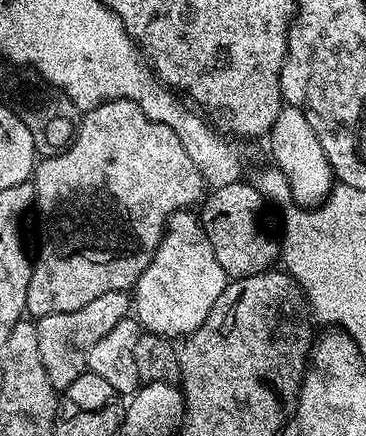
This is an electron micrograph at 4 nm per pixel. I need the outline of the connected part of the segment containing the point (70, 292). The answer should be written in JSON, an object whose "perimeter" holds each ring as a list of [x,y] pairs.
{"perimeter":[[[104,102],[101,106],[95,106],[87,111],[83,118],[84,123],[79,123],[68,148],[52,158],[41,157],[34,167],[34,210],[40,213],[40,234],[44,237],[44,243],[40,246],[40,255],[35,255],[32,263],[30,284],[26,288],[26,311],[36,320],[58,312],[74,312],[78,308],[86,308],[90,300],[98,300],[98,296],[106,296],[106,292],[131,291],[142,276],[142,272],[146,272],[154,252],[160,247],[164,231],[168,229],[169,217],[180,210],[192,208],[192,205],[195,207],[206,190],[206,179],[201,174],[199,166],[194,164],[194,160],[190,160],[186,148],[182,148],[182,140],[178,140],[178,136],[174,136],[174,132],[164,124],[150,121],[142,112],[142,108],[138,108],[132,102]]]}

